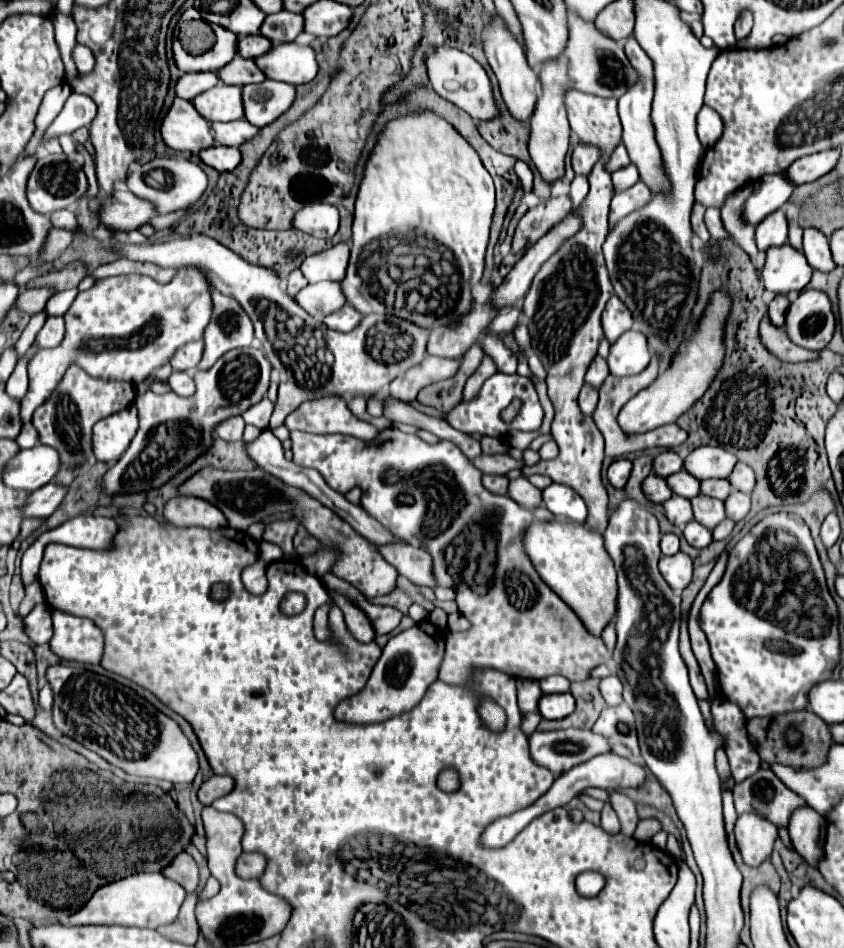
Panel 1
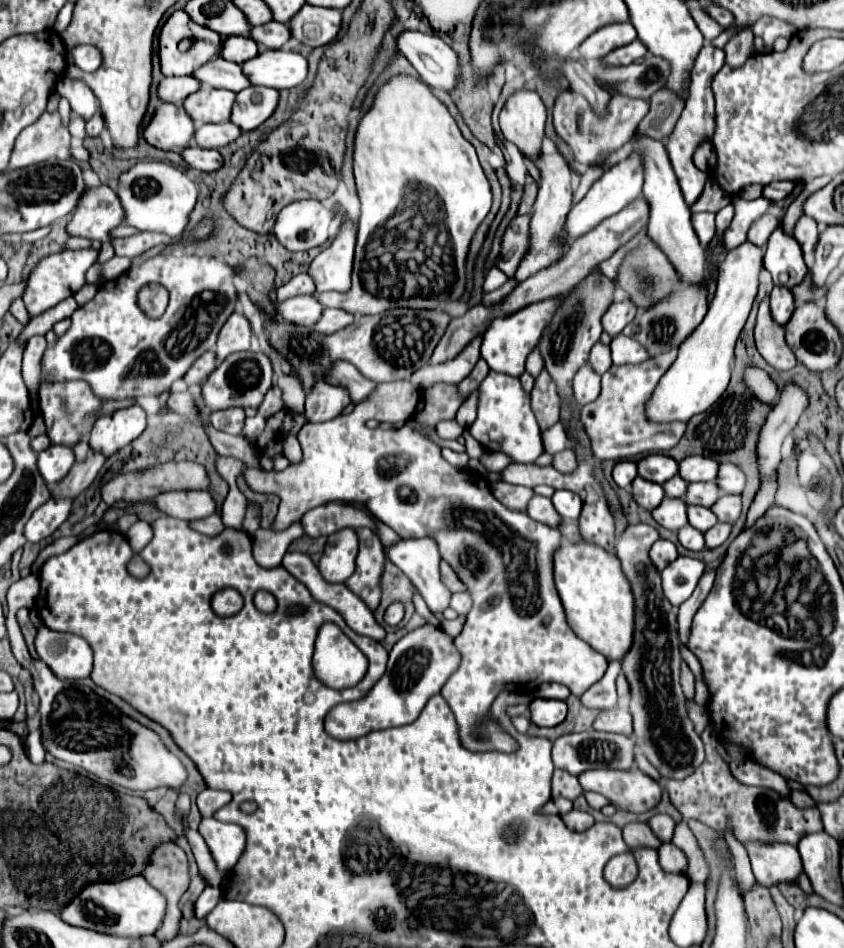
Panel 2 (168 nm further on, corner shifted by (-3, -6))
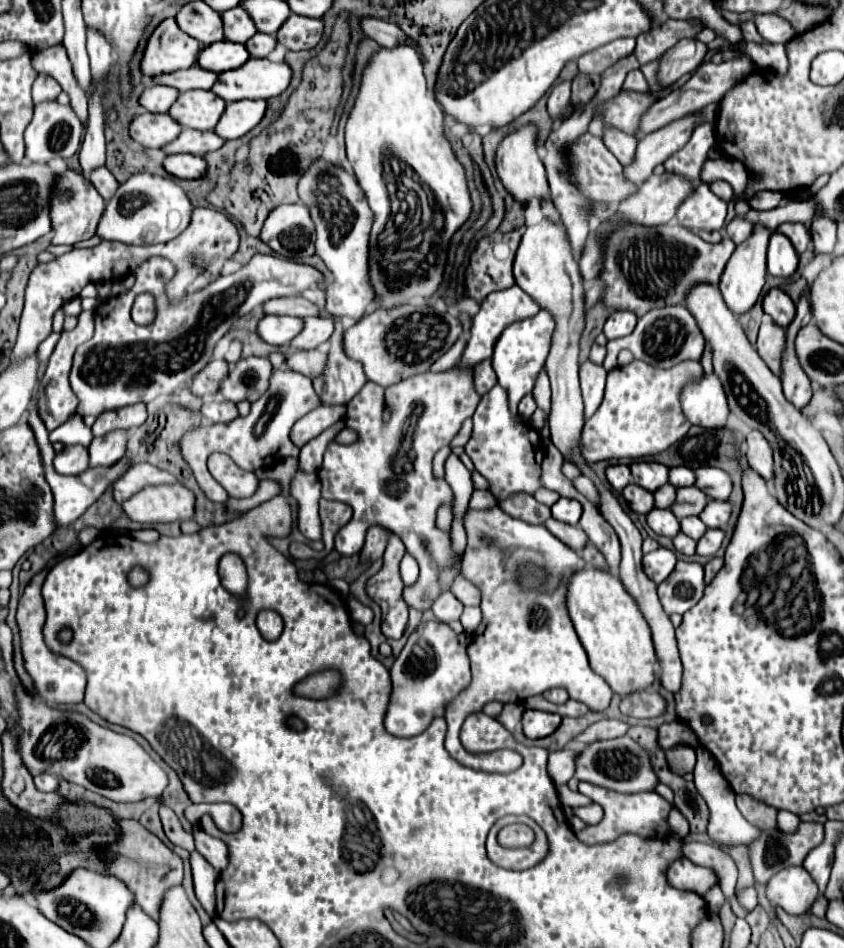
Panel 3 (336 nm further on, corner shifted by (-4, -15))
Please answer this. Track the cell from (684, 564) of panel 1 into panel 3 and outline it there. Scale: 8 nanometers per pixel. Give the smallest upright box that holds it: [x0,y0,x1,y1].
[657,561,703,615]

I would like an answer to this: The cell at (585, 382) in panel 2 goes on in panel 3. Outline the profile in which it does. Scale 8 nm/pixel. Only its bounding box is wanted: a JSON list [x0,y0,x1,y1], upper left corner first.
[579,359,607,419]

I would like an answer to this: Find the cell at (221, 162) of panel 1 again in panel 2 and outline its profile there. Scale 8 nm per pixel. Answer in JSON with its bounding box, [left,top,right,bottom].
[182,146,222,172]

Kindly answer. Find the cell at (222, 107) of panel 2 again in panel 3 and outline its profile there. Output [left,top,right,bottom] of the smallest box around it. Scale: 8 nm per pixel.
[169,91,225,131]

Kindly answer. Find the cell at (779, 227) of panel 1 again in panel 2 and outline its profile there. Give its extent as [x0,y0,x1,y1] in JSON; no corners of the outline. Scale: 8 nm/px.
[748,214,780,248]

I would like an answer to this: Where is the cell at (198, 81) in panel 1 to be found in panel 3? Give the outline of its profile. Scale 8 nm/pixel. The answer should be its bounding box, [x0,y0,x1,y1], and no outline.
[139,85,177,113]

